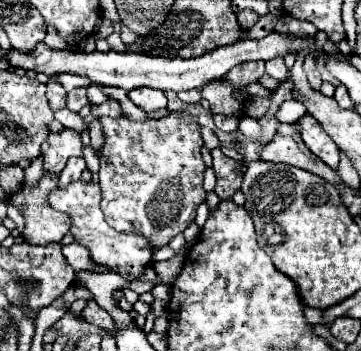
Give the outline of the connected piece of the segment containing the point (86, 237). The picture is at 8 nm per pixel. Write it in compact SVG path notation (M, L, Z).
M74 181L70 183L66 189L54 189L48 195L48 203L52 207L56 207L58 211L70 215L72 219L72 229L70 233L74 235L74 241L84 245L92 259L100 265L108 265L112 269L116 269L120 275L126 277L126 281L132 281L134 277L138 277L140 273L144 273L144 267L150 265L150 257L152 257L152 247L148 245L148 241L142 235L128 235L128 233L118 233L116 229L112 229L100 209L100 187L98 183L90 181Z

